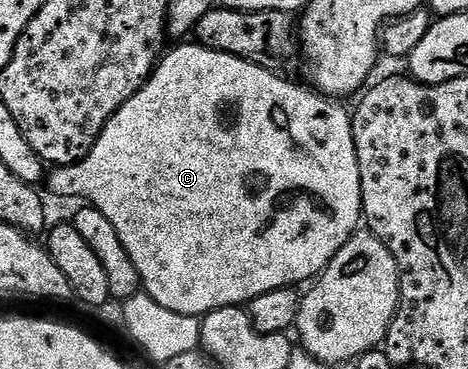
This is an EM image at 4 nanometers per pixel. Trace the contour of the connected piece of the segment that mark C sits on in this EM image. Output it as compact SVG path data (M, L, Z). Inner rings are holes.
M198 41L175 45L169 51L158 60L142 89L129 101L125 101L125 105L121 105L118 113L107 122L101 137L97 137L94 149L80 163L54 168L46 176L45 187L59 199L83 198L84 204L105 213L105 217L109 217L113 224L113 229L117 229L121 245L125 245L129 257L133 257L133 265L137 265L142 290L153 297L157 305L173 309L173 313L202 317L218 307L246 305L253 297L261 297L261 293L273 293L273 289L298 288L299 283L310 284L318 280L333 257L337 257L340 249L361 227L361 169L357 165L353 141L352 112L346 111L340 100L321 95L310 86L298 87L282 74L267 71L236 55L214 51ZM227 111L235 114L235 119L228 123Z

